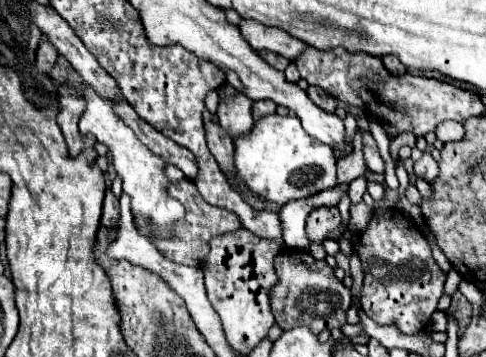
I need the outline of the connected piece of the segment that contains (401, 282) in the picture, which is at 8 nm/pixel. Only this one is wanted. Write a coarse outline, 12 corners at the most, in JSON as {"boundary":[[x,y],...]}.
{"boundary":[[398,209],[352,241],[364,313],[426,329],[446,273]]}

